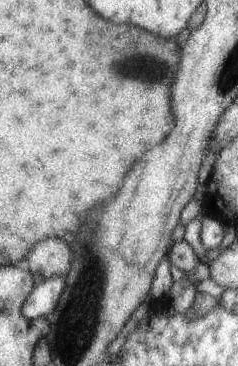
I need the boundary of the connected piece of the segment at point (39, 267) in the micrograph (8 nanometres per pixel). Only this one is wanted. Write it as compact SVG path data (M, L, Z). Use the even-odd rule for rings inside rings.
M52 237L37 242L19 263L33 275L64 277L68 274L73 261L73 250L60 237Z

